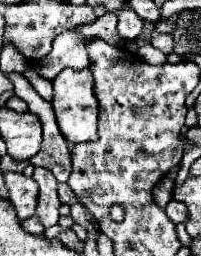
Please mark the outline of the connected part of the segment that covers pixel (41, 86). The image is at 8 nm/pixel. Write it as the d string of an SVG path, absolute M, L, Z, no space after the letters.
M27 68L23 72L23 76L27 76L27 80L33 84L33 88L39 92L39 96L43 96L45 100L51 100L51 82L43 80L33 68Z

